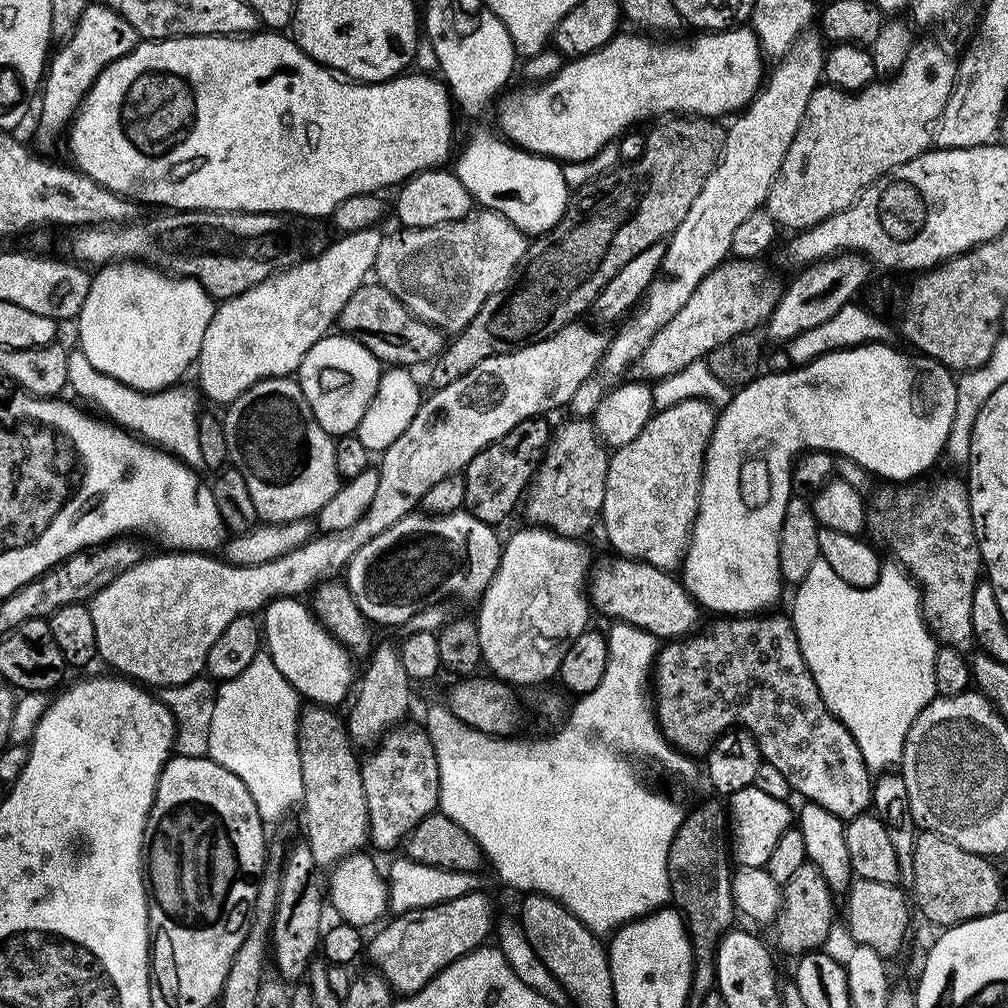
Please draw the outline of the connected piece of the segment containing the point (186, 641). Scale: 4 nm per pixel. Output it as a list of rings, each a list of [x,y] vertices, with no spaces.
[[[578,320],[572,321],[542,342],[526,344],[511,352],[483,359],[461,378],[455,379],[446,387],[435,389],[432,396],[427,395],[421,401],[410,426],[381,453],[377,493],[374,494],[367,513],[354,526],[336,532],[319,533],[298,550],[292,550],[282,558],[246,567],[236,564],[228,564],[226,567],[225,561],[215,555],[191,550],[164,550],[161,551],[161,556],[149,555],[139,560],[119,580],[101,588],[100,593],[90,601],[99,659],[104,659],[110,667],[117,668],[112,670],[121,677],[131,678],[141,685],[157,688],[156,690],[177,688],[180,684],[188,684],[197,679],[207,669],[208,655],[214,642],[218,642],[222,630],[226,630],[226,626],[230,626],[234,618],[259,613],[271,600],[282,596],[294,598],[305,595],[306,590],[311,591],[318,583],[335,577],[332,575],[338,571],[341,573],[354,554],[370,542],[371,538],[381,536],[394,522],[411,515],[417,509],[421,497],[436,482],[452,473],[463,471],[473,457],[496,443],[498,438],[504,437],[518,422],[543,415],[548,409],[569,405],[578,387],[599,369],[610,339],[608,334],[580,323],[582,322]]]

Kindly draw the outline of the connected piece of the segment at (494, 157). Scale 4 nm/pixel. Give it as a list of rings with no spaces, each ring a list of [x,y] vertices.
[[[476,132],[465,142],[460,157],[459,152],[455,157],[454,173],[481,209],[500,212],[526,234],[550,231],[563,218],[570,199],[561,161],[536,156],[493,132]]]

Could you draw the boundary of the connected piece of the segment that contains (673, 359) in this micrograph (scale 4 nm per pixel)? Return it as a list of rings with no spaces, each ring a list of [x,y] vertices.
[[[728,258],[706,274],[690,295],[689,301],[641,350],[641,356],[634,364],[635,375],[648,382],[662,381],[687,369],[696,361],[703,361],[708,352],[714,350],[714,346],[734,338],[734,334],[759,329],[759,324],[761,327],[772,315],[781,293],[760,263],[759,259]]]

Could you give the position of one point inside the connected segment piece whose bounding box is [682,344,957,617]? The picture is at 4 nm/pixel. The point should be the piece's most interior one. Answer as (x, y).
(891, 412)

